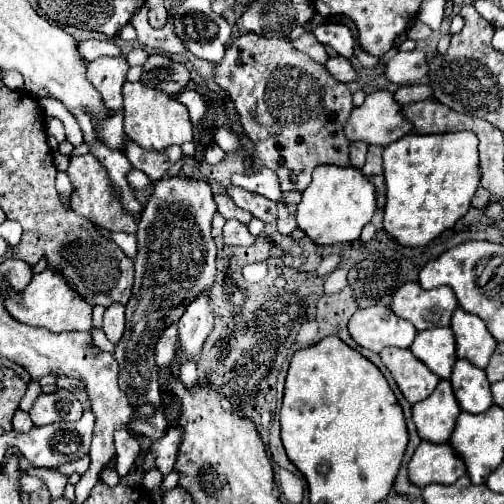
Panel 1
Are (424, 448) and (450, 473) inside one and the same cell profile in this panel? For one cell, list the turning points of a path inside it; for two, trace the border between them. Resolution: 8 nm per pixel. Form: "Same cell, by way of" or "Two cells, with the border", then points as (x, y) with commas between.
Same cell, by way of (444, 455)

